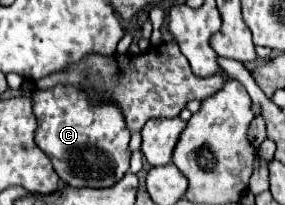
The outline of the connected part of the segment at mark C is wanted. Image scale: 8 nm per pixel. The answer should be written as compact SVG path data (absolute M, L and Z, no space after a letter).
M67 86L33 90L31 100L39 122L35 142L51 158L61 182L67 182L73 188L109 188L123 178L129 170L131 134L115 104L91 106L83 92Z

